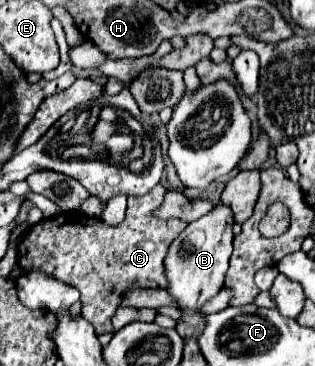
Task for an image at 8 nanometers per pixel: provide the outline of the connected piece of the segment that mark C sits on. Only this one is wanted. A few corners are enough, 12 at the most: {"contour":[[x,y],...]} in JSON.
{"contour":[[167,187],[129,197],[115,227],[81,211],[39,221],[19,267],[80,292],[95,333],[127,289],[167,285],[185,229],[151,215]]}

